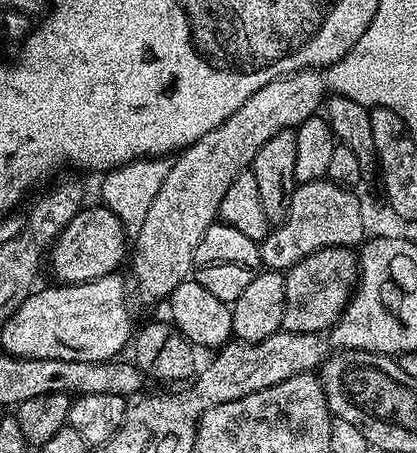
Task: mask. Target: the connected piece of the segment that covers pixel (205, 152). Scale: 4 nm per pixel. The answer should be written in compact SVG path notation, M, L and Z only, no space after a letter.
M309 69L306 71L296 71L292 75L284 75L280 79L270 81L270 85L262 85L262 89L258 89L258 93L254 93L250 97L246 97L246 101L242 104L242 106L239 107L238 109L234 109L234 113L230 113L230 117L226 117L226 121L222 121L222 125L218 125L218 129L214 129L210 133L206 133L206 137L202 137L201 139L199 139L198 142L192 143L189 147L184 148L183 151L179 152L179 154L177 154L175 158L172 159L172 168L170 169L170 173L167 174L166 179L162 183L162 187L160 188L160 190L158 190L158 195L154 197L154 201L152 206L150 207L150 211L146 215L146 221L144 221L142 224L142 229L139 229L136 236L134 236L133 243L136 244L134 244L133 247L131 244L130 247L130 263L132 259L132 275L133 275L133 276L131 275L131 278L134 280L134 283L135 283L134 278L136 278L136 283L138 286L140 286L140 295L142 298L160 299L160 301L167 300L168 296L174 293L174 289L178 289L178 285L182 285L183 283L186 282L186 280L189 278L189 276L191 276L192 273L192 262L194 261L194 249L198 249L198 241L202 241L202 233L206 233L206 229L210 229L210 225L212 223L217 222L218 216L220 214L220 202L222 201L222 197L226 197L226 189L230 189L230 185L233 183L233 181L237 179L238 176L240 176L241 173L243 173L243 171L249 170L249 168L251 168L252 162L254 161L254 157L258 153L258 149L262 149L262 145L266 145L266 141L270 141L270 137L274 137L275 135L277 135L278 133L282 133L283 131L300 127L302 125L302 121L306 121L308 118L310 118L310 116L317 114L317 112L321 110L322 104L325 102L325 99L326 99L326 79L325 76L321 74L319 70Z

